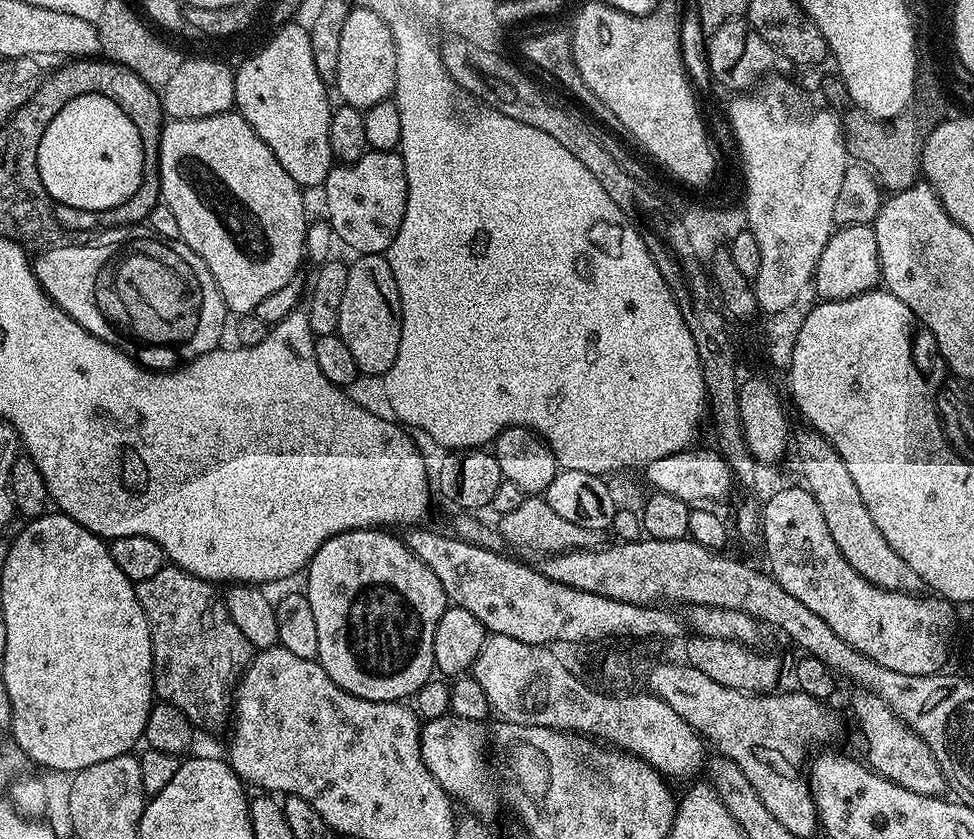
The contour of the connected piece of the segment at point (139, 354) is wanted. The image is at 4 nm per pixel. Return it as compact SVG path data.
M155 234L147 235L132 236L129 240L124 241L112 240L109 244L72 244L72 242L65 242L61 248L51 248L39 253L34 260L34 271L38 282L44 287L44 293L62 311L70 314L70 318L74 318L74 322L78 322L78 326L85 328L91 336L96 336L99 340L105 340L116 348L121 348L127 356L135 358L149 370L167 372L187 364L190 360L196 360L202 354L213 352L216 348L221 347L223 340L220 339L224 336L226 309L222 294L218 290L210 270L206 270L206 262L202 262L202 258L198 258L198 254L194 254L194 250L190 250L180 240L164 240L161 236Z

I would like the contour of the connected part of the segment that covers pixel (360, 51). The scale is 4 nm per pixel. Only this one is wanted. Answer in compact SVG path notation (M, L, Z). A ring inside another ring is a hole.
M351 7L343 20L339 38L338 70L334 81L342 96L341 101L361 110L389 99L396 89L397 52L389 26L378 14L365 7ZM360 36L360 40L356 40ZM360 76L364 76L364 88L360 88ZM364 92L364 96L360 96Z

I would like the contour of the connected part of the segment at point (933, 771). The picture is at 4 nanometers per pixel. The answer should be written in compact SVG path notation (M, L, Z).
M857 691L856 696L856 728L864 739L864 756L869 768L884 776L890 782L902 786L906 790L914 790L919 796L940 796L946 788L946 781L934 754L930 754L930 746L922 742L922 738L914 731L905 726L900 719L878 698L873 692Z

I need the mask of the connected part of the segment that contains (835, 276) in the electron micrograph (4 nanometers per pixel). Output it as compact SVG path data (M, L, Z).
M872 224L840 226L833 231L818 258L816 273L812 275L811 287L816 288L820 300L854 298L863 292L873 291L881 283L878 242L874 238Z

